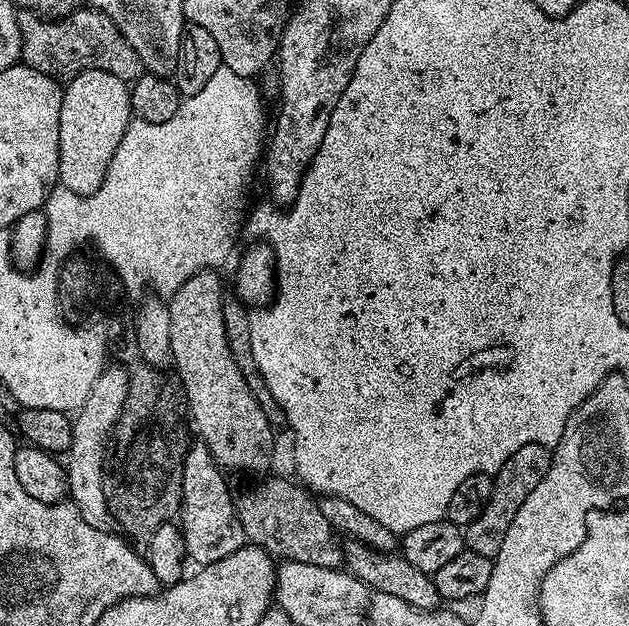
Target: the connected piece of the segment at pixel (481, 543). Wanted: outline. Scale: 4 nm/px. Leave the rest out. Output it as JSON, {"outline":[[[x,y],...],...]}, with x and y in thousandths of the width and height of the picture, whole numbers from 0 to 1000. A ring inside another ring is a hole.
{"outline":[[[843,708],[822,717],[822,724],[816,724],[816,730],[803,736],[803,743],[797,743],[797,749],[789,752],[782,764],[777,800],[765,813],[762,824],[739,843],[741,879],[765,883],[765,890],[785,895],[797,869],[803,866],[803,851],[809,851],[809,839],[816,839],[816,826],[822,826],[822,813],[828,813],[835,794],[841,794],[841,788],[854,781],[874,741],[876,720],[852,708]]]}

